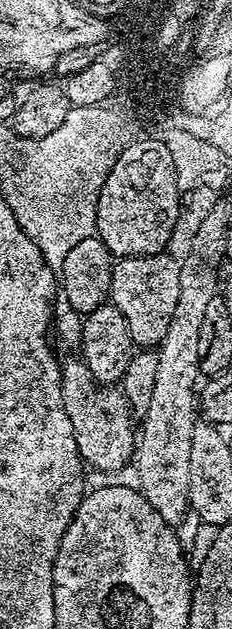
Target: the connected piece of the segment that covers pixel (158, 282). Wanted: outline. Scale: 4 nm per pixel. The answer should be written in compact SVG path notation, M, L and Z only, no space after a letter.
M162 254L160 256L126 256L113 265L111 284L111 303L127 318L127 330L131 330L134 345L141 350L156 349L163 342L171 318L175 318L175 306L179 303L179 270L181 260L178 257Z

